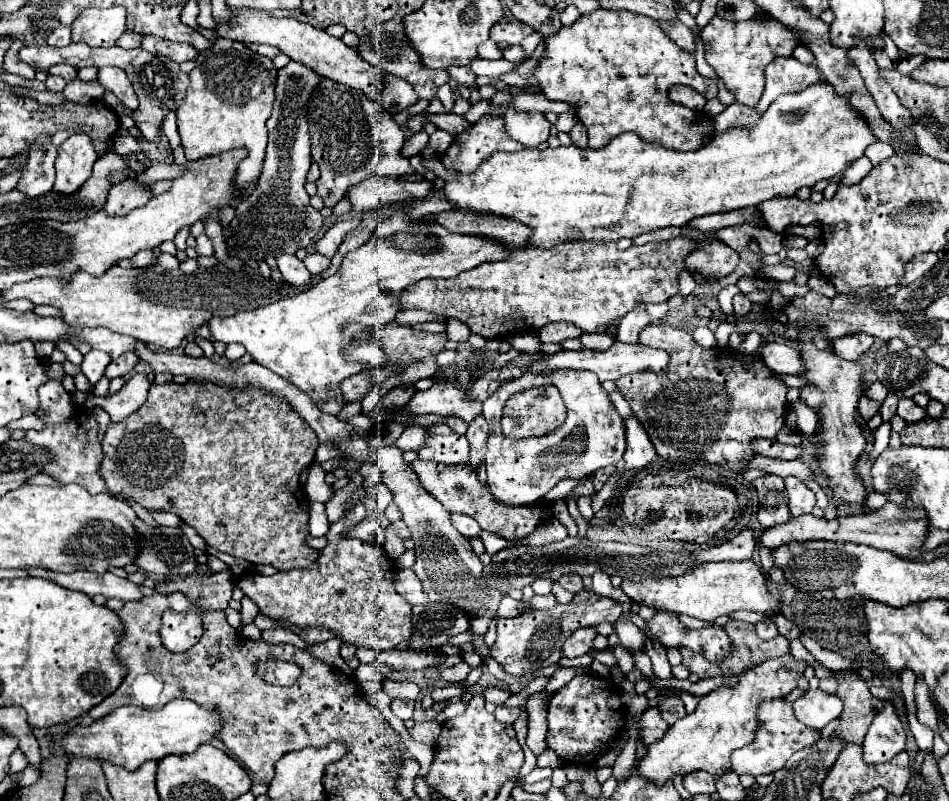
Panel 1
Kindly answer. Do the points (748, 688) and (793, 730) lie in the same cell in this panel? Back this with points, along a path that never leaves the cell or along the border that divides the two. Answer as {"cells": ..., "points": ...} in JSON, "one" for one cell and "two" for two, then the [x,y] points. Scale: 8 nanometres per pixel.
{"cells":"two","points":[[732,772],[731,755],[737,749],[742,749],[754,743],[760,727],[760,719],[757,715],[758,708],[764,702],[783,700],[785,698]]}

